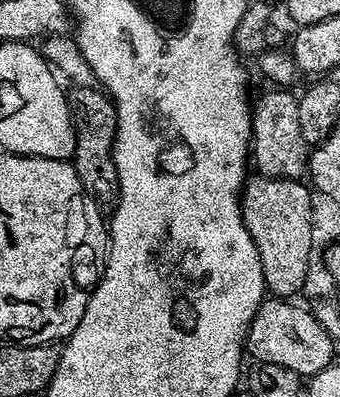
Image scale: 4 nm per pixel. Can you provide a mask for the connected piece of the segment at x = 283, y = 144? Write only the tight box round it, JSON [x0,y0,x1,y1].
[250,89,310,180]

